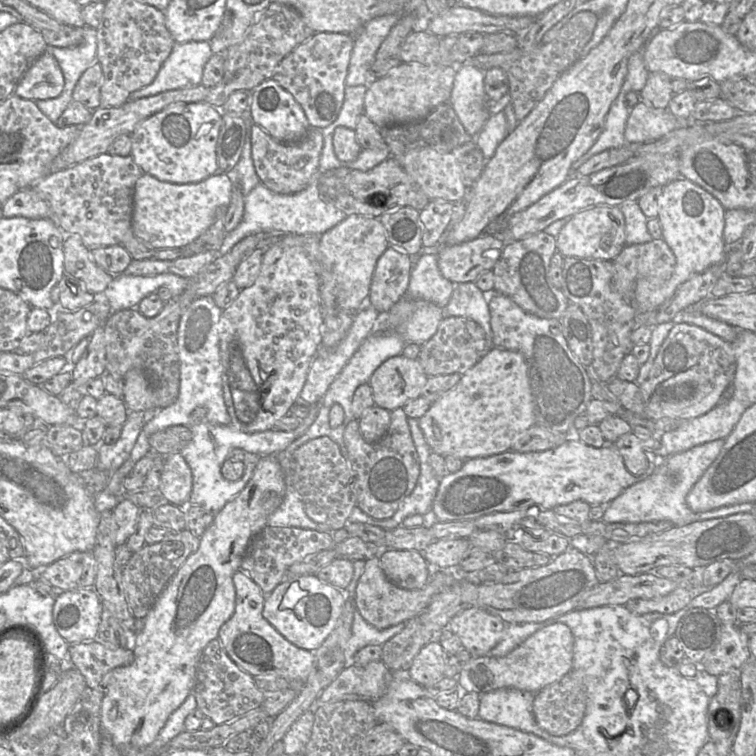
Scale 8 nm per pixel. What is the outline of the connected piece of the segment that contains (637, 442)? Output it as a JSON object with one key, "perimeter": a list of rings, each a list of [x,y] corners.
{"perimeter":[[[631,432],[619,437],[613,446],[622,455],[628,471],[633,475],[641,475],[648,466],[644,450],[657,450],[660,443],[659,437],[639,437]]]}

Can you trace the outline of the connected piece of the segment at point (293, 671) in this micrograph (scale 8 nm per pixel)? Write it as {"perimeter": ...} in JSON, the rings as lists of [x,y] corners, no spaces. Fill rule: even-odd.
{"perimeter":[[[241,570],[233,575],[235,610],[219,630],[218,639],[229,657],[251,676],[276,675],[288,681],[306,682],[316,665],[314,652],[297,647],[285,639],[262,615],[266,596]]]}

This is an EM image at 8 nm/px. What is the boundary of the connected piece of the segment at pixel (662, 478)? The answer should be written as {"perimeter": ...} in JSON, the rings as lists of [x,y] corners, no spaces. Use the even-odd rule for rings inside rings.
{"perimeter":[[[725,439],[706,442],[660,461],[657,469],[650,477],[625,489],[618,497],[612,500],[608,504],[601,520],[607,523],[670,521],[675,526],[683,526],[696,521],[751,512],[754,503],[728,505],[705,512],[693,512],[686,503],[687,494],[718,457],[724,443]]]}

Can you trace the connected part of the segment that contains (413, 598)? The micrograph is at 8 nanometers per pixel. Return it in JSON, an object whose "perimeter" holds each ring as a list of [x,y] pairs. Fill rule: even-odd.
{"perimeter":[[[373,557],[365,560],[364,571],[358,580],[355,594],[356,606],[361,616],[378,629],[386,629],[402,622],[406,623],[419,615],[428,606],[432,598],[460,581],[462,577],[459,575],[461,575],[461,571],[457,567],[440,568],[430,572],[428,581],[423,588],[404,589],[387,578],[380,566],[379,558]]]}

